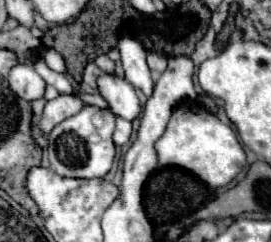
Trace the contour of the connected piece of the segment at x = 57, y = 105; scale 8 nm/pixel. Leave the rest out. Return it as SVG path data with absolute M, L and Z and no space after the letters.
M57 96L55 100L49 100L43 110L41 118L41 130L43 134L49 134L53 126L67 120L69 116L79 114L79 110L85 106L85 102L79 96Z

